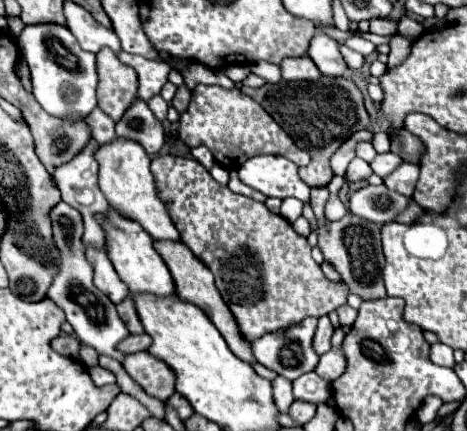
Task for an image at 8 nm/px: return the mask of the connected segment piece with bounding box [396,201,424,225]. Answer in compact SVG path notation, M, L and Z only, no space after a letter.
M412 201L410 203L410 207L396 219L398 223L404 223L404 225L408 225L408 223L414 223L414 221L418 221L420 217L424 215L424 209L420 207L420 205L416 205L416 201Z

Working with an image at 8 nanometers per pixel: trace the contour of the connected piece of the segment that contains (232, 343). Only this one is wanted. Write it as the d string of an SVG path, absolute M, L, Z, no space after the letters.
M154 241L154 247L156 247L156 251L160 253L160 257L166 261L166 265L168 265L172 277L174 277L178 297L180 297L182 301L188 301L188 303L200 307L200 309L208 315L208 319L216 325L216 329L220 331L220 335L222 335L224 341L228 343L230 351L232 351L236 357L240 357L242 361L254 365L256 359L252 357L252 347L250 347L250 343L244 339L244 335L240 333L240 327L236 325L236 319L232 317L232 311L224 305L224 299L220 297L220 291L218 291L216 285L214 285L214 277L212 277L212 273L206 269L206 265L200 263L200 261L194 257L194 253L192 253L184 243L180 243L180 241Z

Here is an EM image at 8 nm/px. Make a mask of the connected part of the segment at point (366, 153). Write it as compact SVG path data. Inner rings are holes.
M358 143L358 147L356 147L356 155L360 157L360 159L364 159L364 161L372 161L378 153L376 153L376 149L372 147L372 143Z

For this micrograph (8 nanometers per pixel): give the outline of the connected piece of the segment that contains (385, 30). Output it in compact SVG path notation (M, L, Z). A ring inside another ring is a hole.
M372 19L370 33L376 35L394 35L398 31L398 23L394 19Z

